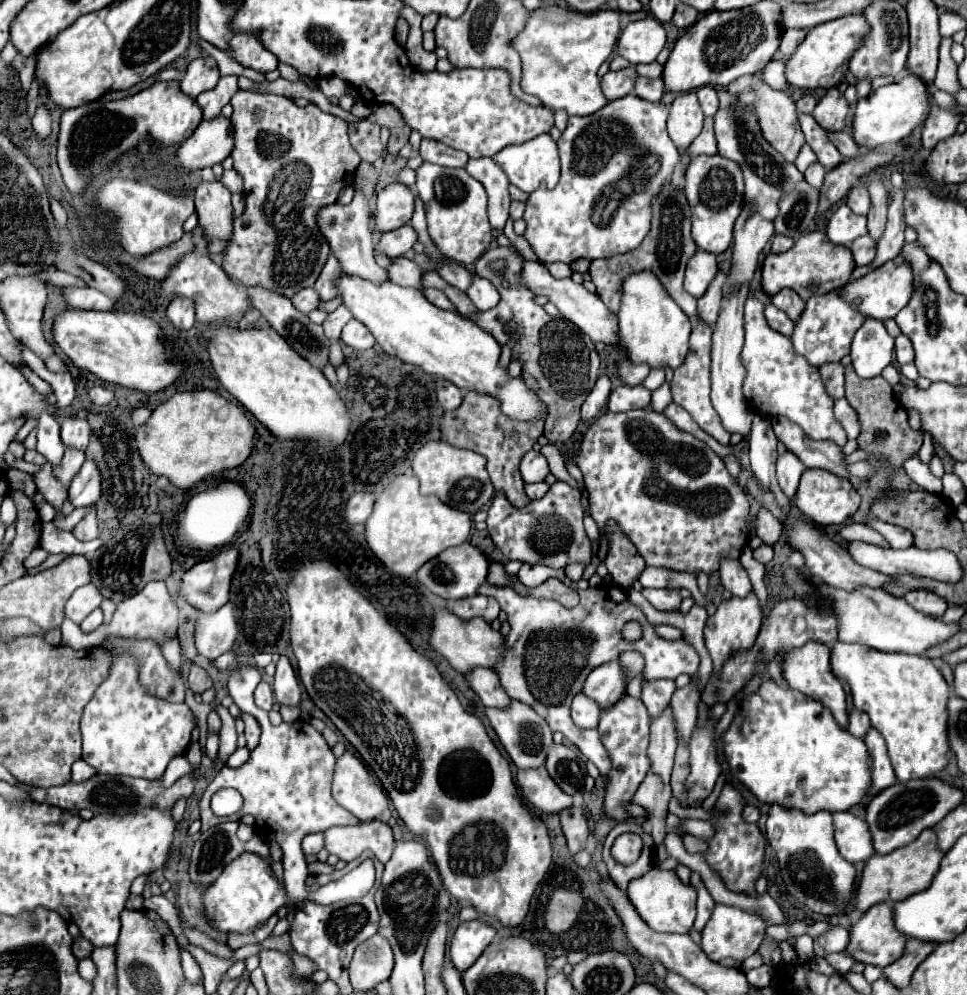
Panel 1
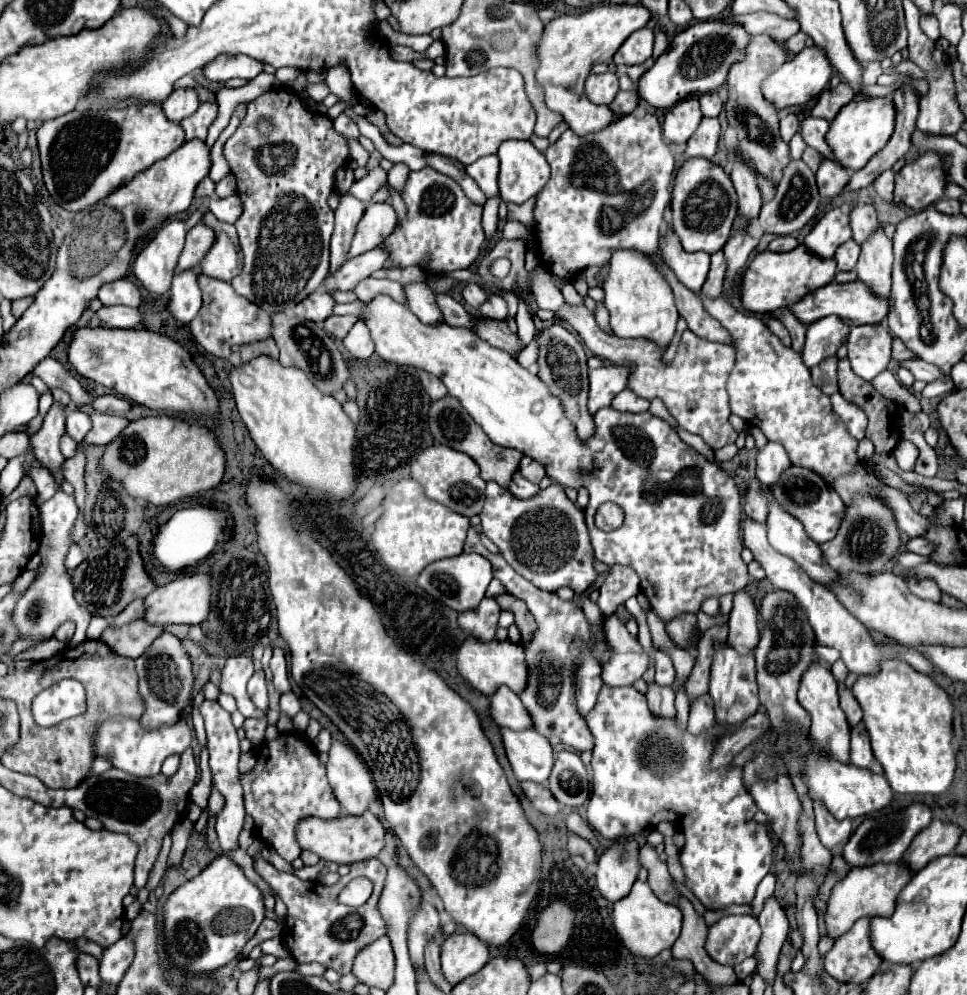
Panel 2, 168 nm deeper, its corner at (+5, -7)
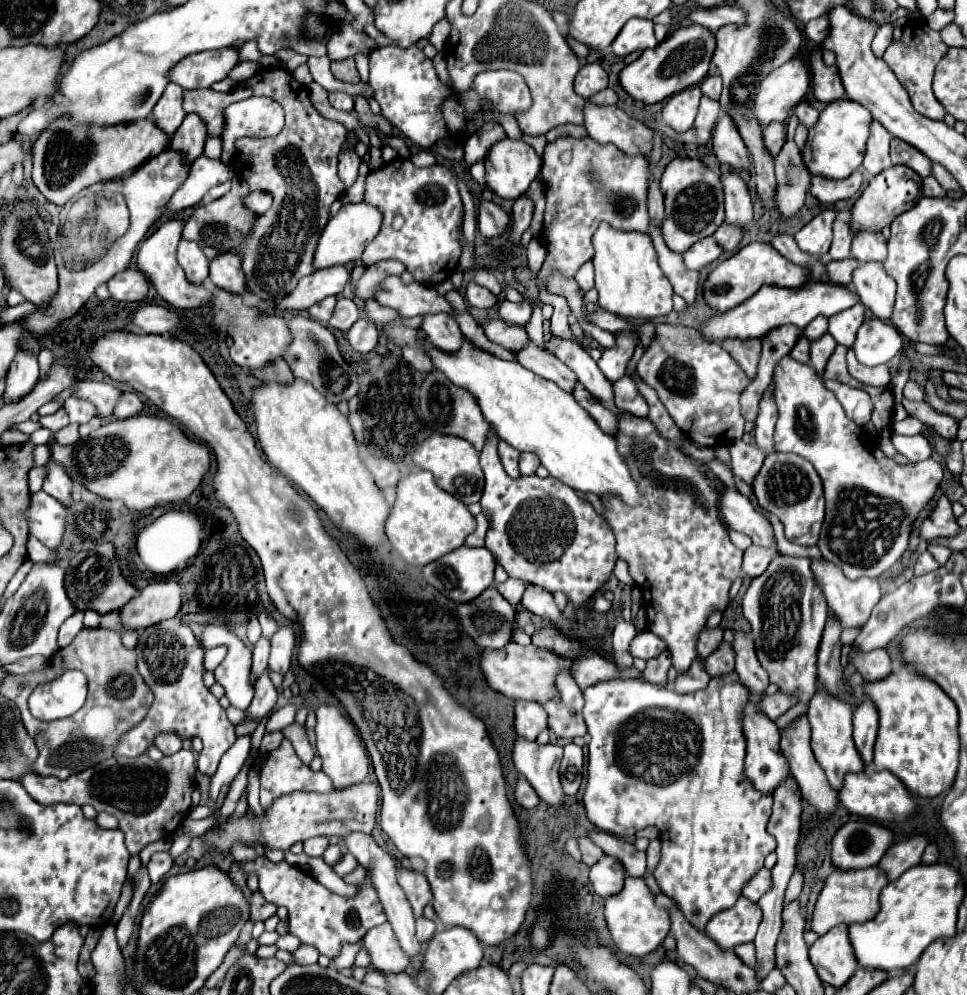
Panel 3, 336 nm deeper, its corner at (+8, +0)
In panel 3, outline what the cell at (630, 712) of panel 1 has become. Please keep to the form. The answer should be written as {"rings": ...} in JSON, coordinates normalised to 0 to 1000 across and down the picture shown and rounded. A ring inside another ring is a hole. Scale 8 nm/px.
{"rings":[[[760,676],[754,678],[744,678],[737,680],[733,684],[733,688],[727,694],[719,694],[719,698],[702,698],[698,694],[694,694],[692,690],[677,690],[675,686],[669,686],[665,682],[634,682],[634,684],[622,684],[617,688],[607,690],[607,694],[603,694],[605,701],[605,711],[603,711],[603,721],[611,739],[611,745],[607,749],[609,753],[609,767],[607,767],[607,791],[603,797],[603,809],[607,815],[609,825],[619,833],[626,835],[630,839],[638,839],[644,843],[657,841],[657,835],[661,835],[663,831],[679,831],[681,833],[681,843],[688,847],[684,849],[686,853],[686,865],[681,865],[681,869],[677,871],[675,879],[677,885],[681,889],[681,893],[694,902],[702,914],[706,916],[706,920],[710,922],[710,926],[727,936],[731,926],[735,924],[735,920],[758,912],[760,906],[766,899],[766,891],[789,871],[789,863],[801,855],[801,841],[793,837],[793,825],[797,821],[797,807],[799,807],[799,799],[793,799],[789,795],[783,795],[781,791],[777,791],[777,787],[772,785],[772,781],[768,779],[768,765],[770,765],[770,741],[768,741],[768,731],[766,731],[766,715],[768,709],[775,705],[772,692],[766,688],[764,680]],[[659,723],[657,729],[653,731],[650,725]],[[665,723],[665,725],[663,725]],[[675,723],[675,725],[671,725]],[[663,747],[671,747],[671,765],[665,765],[663,761],[657,761],[657,751],[661,751]],[[675,763],[675,765],[673,765]]]}

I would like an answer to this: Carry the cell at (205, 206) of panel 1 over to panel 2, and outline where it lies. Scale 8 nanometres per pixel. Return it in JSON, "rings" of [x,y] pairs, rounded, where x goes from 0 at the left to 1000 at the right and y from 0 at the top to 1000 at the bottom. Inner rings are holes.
{"rings":[[[217,211],[211,213],[209,225],[219,227],[221,245],[205,265],[207,273],[232,283],[238,283],[250,271],[250,253],[246,247],[244,229],[236,223],[228,223]]]}

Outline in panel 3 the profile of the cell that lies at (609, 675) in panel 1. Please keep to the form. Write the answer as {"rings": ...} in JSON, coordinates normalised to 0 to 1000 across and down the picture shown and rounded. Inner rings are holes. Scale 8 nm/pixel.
{"rings":[[[669,632],[663,634],[653,646],[653,658],[667,662],[667,664],[673,660],[679,660],[688,652],[690,652],[690,646],[686,646],[686,642],[673,638],[673,634],[669,634]]]}

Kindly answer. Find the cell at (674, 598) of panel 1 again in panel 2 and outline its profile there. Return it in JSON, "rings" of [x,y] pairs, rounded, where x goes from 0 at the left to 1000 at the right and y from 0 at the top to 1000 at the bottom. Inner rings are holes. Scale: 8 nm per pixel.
{"rings":[[[703,617],[701,621],[695,621],[693,625],[689,625],[691,639],[703,649],[711,647],[711,641],[718,633],[720,633],[720,619],[718,617]]]}

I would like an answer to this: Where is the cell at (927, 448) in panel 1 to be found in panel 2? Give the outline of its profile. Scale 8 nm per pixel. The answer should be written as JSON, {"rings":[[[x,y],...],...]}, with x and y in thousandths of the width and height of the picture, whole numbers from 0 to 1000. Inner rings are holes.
{"rings":[[[914,372],[912,376],[908,376],[908,380],[902,382],[902,386],[904,386],[904,390],[906,390],[914,400],[937,406],[939,413],[945,416],[953,414],[953,408],[951,407],[950,401],[947,400],[941,392],[937,392],[937,390],[925,380],[922,374]]]}

